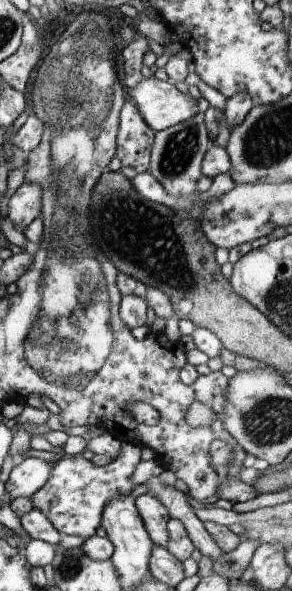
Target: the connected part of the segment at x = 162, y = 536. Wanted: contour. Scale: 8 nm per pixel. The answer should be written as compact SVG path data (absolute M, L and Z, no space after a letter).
M151 494L139 495L135 499L135 505L141 520L144 524L144 529L148 533L148 537L160 547L166 548L168 545L168 523L170 516L166 507Z

